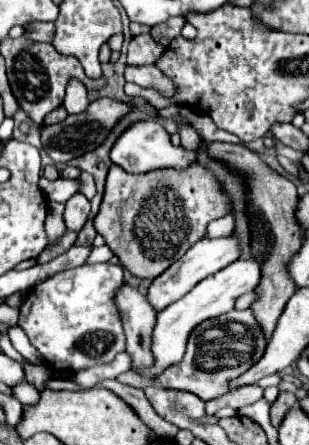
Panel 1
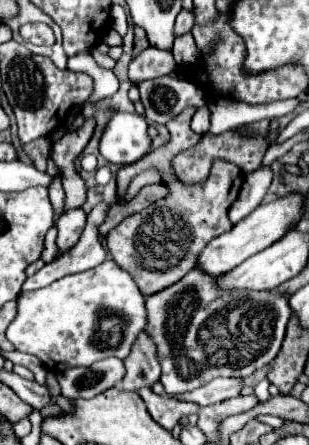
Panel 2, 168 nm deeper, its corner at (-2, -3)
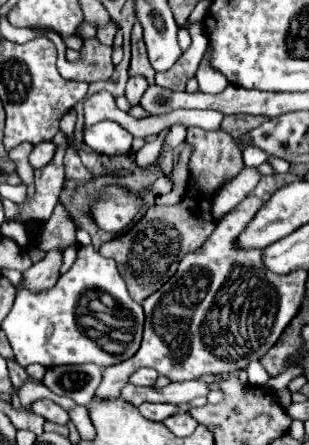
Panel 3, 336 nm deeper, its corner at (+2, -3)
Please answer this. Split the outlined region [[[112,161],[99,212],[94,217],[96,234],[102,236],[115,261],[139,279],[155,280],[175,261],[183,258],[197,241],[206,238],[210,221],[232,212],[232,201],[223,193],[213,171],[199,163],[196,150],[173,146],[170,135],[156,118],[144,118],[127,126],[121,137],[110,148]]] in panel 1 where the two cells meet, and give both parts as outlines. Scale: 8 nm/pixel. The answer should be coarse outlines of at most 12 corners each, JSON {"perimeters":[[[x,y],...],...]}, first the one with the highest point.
{"perimeters":[[[156,118],[132,122],[110,149],[133,174],[185,169],[196,150],[173,146]],[[112,164],[94,217],[115,261],[155,280],[232,212],[218,177]]]}

